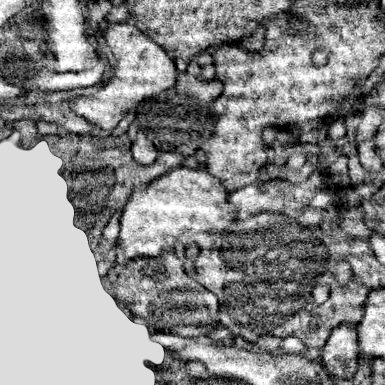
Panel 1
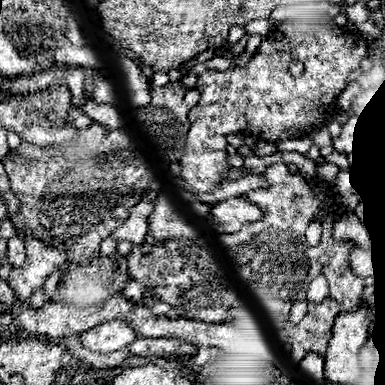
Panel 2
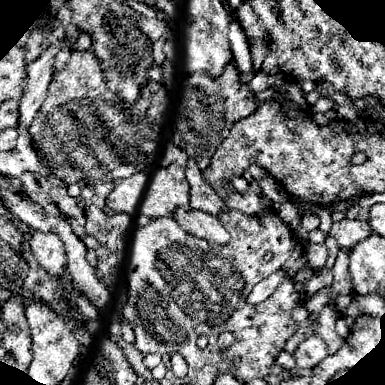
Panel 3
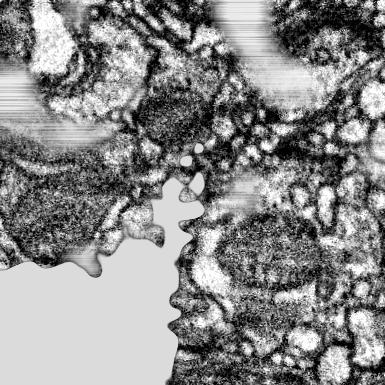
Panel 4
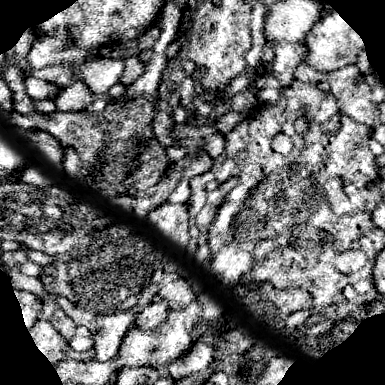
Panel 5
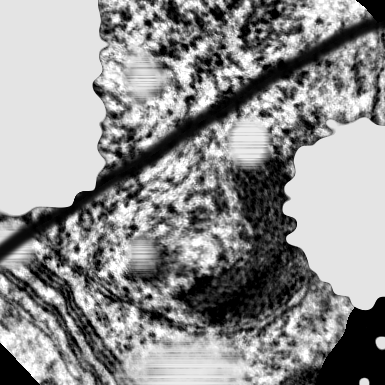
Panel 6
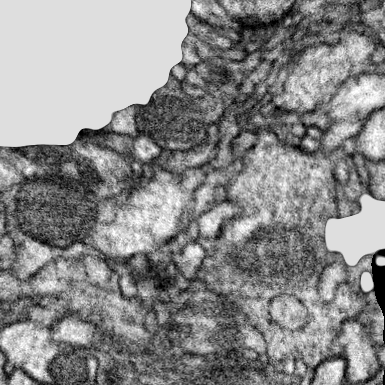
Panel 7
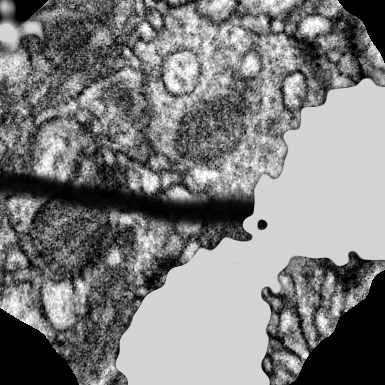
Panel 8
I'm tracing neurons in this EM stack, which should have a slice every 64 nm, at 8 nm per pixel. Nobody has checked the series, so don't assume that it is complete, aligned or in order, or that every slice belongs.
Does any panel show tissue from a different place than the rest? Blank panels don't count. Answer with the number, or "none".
6

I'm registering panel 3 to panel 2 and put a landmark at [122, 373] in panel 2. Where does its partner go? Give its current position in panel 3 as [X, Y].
[38, 300]

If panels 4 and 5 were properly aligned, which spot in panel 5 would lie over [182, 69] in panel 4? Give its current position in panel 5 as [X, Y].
[97, 123]

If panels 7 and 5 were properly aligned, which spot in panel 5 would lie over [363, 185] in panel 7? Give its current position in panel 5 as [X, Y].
[329, 98]

